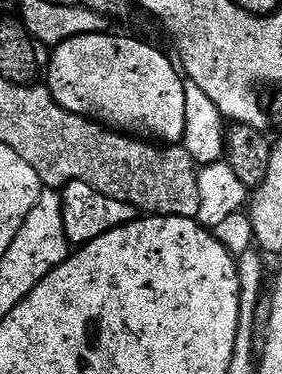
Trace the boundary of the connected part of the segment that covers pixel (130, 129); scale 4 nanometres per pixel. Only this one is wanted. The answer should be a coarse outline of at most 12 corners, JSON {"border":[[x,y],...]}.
{"border":[[79,32],[44,85],[127,136],[184,126],[187,83],[156,47]]}

